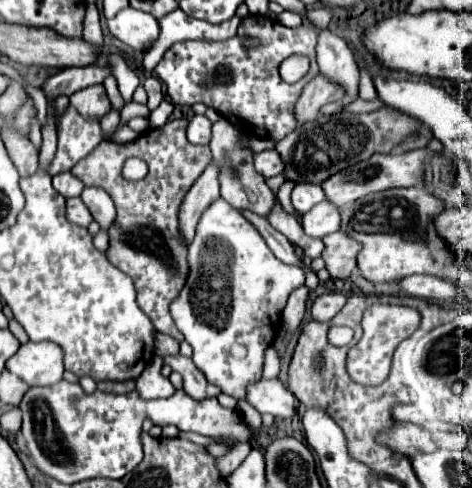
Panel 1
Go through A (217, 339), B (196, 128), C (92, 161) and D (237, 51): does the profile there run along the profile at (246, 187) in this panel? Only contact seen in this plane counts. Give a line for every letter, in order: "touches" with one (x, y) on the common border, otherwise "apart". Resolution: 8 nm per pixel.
A: touches (229, 203)
B: touches (211, 133)
C: touches (210, 153)
D: touches (234, 126)

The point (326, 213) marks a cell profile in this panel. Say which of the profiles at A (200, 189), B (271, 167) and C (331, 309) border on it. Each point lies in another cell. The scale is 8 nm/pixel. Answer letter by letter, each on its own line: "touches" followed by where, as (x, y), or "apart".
A: apart
B: apart
C: apart

